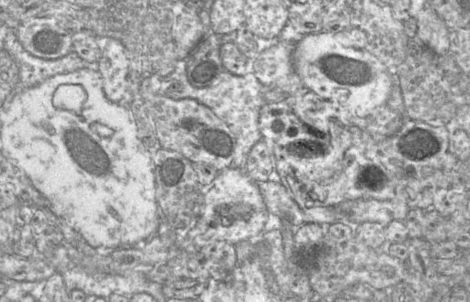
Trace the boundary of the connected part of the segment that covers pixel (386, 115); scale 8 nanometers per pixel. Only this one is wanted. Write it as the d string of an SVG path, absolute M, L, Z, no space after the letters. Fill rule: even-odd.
M321 31L304 36L293 52L293 63L303 86L319 97L347 108L353 114L367 119L367 131L374 139L386 139L402 126L405 117L386 105L396 76L387 71L383 63L367 50L342 45L330 32Z

